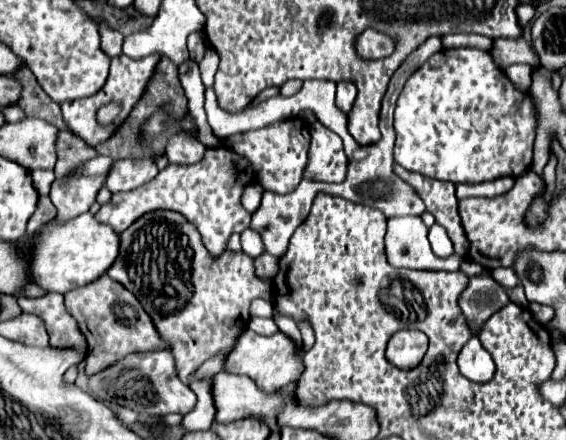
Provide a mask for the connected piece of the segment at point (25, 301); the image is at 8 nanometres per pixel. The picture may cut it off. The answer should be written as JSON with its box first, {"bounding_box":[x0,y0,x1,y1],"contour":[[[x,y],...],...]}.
{"bounding_box":[18,294,86,358],"contour":[[[46,294],[40,298],[18,298],[18,306],[22,312],[36,314],[46,322],[46,330],[50,334],[52,348],[72,348],[80,350],[82,358],[86,358],[86,338],[82,336],[76,320],[66,312],[62,294]]]}

